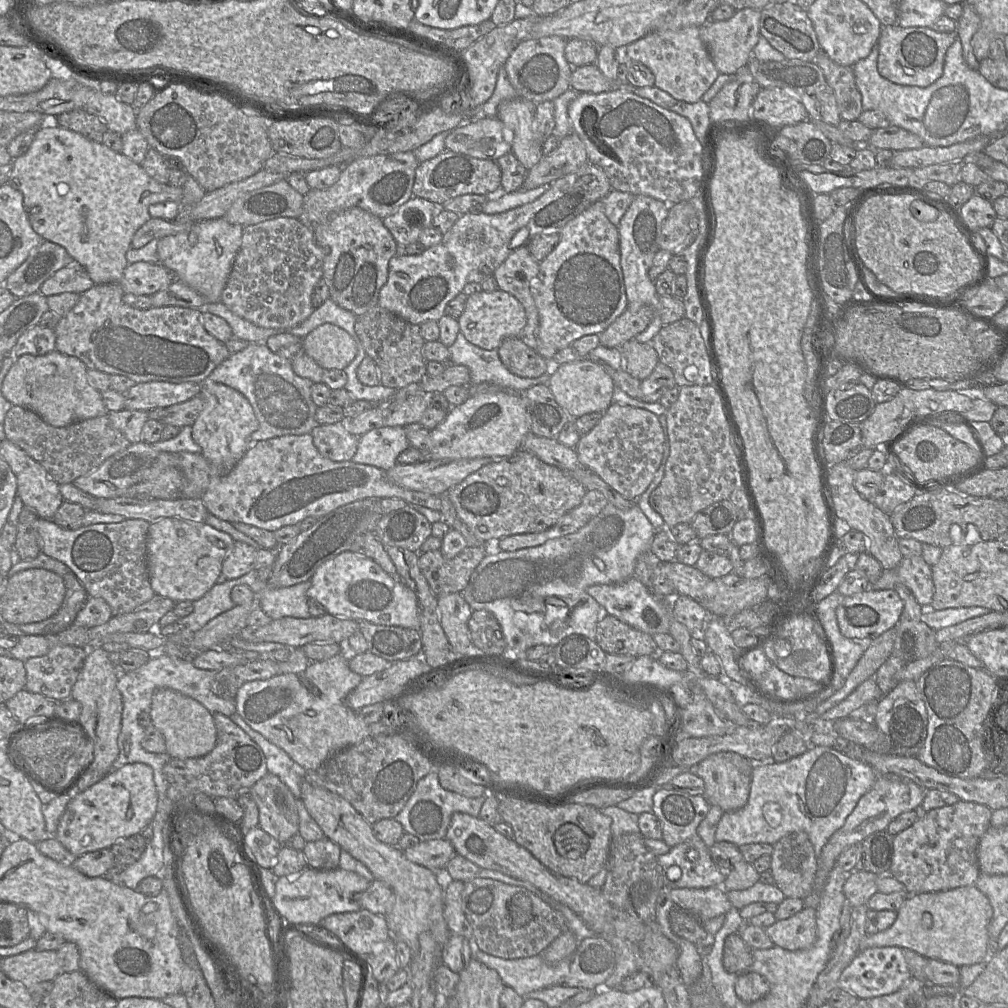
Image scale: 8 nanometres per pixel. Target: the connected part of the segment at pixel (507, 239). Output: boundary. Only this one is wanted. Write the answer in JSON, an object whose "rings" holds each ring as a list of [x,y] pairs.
{"rings":[[[589,162],[551,184],[535,201],[496,214],[459,215],[454,225],[443,234],[442,241],[419,255],[395,255],[389,261],[387,282],[379,293],[378,304],[411,324],[438,321],[445,315],[447,304],[468,283],[482,283],[518,247],[544,233],[559,232],[573,218],[612,190],[605,172]]]}

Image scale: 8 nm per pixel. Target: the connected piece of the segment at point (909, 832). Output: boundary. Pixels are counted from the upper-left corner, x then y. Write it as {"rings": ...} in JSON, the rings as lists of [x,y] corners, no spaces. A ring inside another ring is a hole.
{"rings":[[[964,800],[924,812],[909,828],[894,835],[890,874],[905,885],[908,894],[938,892],[975,885],[981,874],[977,849],[981,837],[991,826],[991,815],[992,810],[986,805]]]}

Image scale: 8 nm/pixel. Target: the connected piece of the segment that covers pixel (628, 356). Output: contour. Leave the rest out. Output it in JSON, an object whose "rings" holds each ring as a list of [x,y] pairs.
{"rings":[[[629,340],[619,347],[622,369],[639,380],[647,378],[659,363],[656,351],[650,343]]]}

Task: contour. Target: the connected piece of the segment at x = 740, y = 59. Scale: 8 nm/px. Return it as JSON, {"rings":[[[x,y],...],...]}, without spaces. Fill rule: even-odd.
{"rings":[[[745,8],[737,10],[733,17],[725,21],[708,21],[700,29],[701,39],[721,74],[733,75],[746,66],[752,58],[753,49],[759,37],[761,10]]]}

